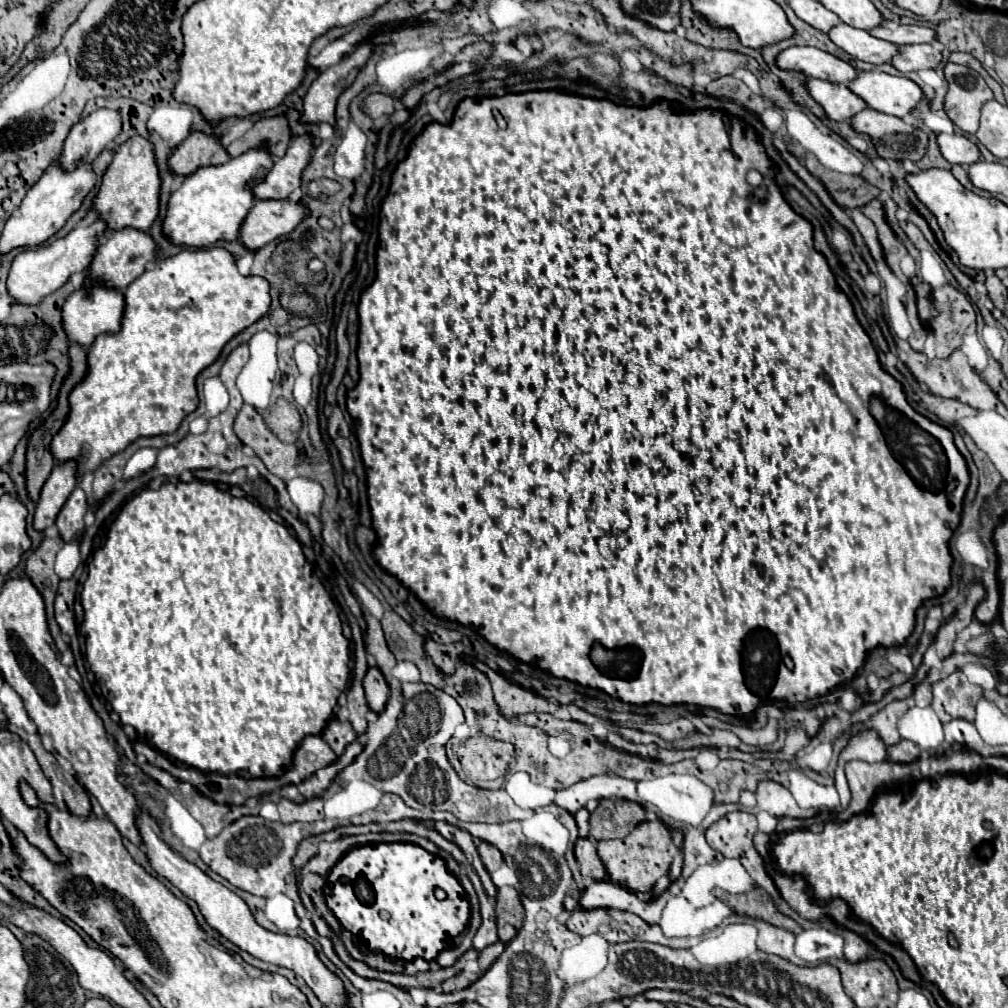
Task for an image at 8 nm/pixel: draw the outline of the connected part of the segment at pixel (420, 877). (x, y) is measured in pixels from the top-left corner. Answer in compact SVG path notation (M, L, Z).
M409 842L367 844L349 850L331 870L325 882L325 898L339 922L353 934L361 936L371 950L381 950L391 958L435 960L439 952L453 946L455 938L469 924L469 900L457 876L449 872L445 860Z

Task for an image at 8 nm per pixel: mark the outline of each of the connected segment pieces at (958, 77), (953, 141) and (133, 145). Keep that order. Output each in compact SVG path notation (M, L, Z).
M953 62L945 66L945 78L949 82L949 92L945 98L949 118L963 132L975 134L981 120L981 104L993 100L991 88L985 84L979 72Z
M939 134L937 142L941 146L941 154L951 164L969 166L969 164L975 164L981 158L979 146L963 134Z
M133 136L115 150L111 164L101 178L99 192L91 202L97 218L105 220L107 232L121 228L137 228L141 232L149 230L159 210L159 172L153 156L153 146L145 138Z

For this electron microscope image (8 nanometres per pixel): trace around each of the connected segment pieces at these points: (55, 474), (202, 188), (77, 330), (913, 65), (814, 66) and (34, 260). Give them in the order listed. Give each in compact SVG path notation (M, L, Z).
M63 462L55 464L51 476L47 478L45 486L41 488L41 498L35 508L33 516L33 528L43 532L45 528L55 524L55 518L77 486L77 474L75 474L75 462Z
M255 148L237 158L231 158L223 166L199 168L171 194L167 214L163 218L163 236L175 246L189 248L213 246L219 240L237 240L239 226L255 200L251 186L261 182L271 166L273 158L263 148Z
M93 286L89 290L75 290L67 302L63 304L63 328L69 336L69 342L77 342L85 348L93 344L99 334L113 334L121 328L121 314L123 314L123 296L117 290L109 290L103 286Z
M913 44L913 46L901 46L899 54L893 58L893 66L899 72L911 72L911 70L923 70L923 68L937 68L941 64L941 50L933 44Z
M793 46L783 50L777 58L777 66L785 70L799 70L811 78L839 84L849 84L857 78L857 70L849 62L811 46Z
M95 220L91 226L77 226L65 238L59 238L49 246L43 246L37 250L29 248L29 250L17 254L11 264L11 272L9 272L9 280L7 280L7 288L9 288L9 294L13 296L13 300L21 302L21 304L37 304L37 302L41 302L43 296L61 288L69 280L71 274L85 272L91 262L91 256L97 248L97 238L103 232L105 232L105 224L101 220Z

